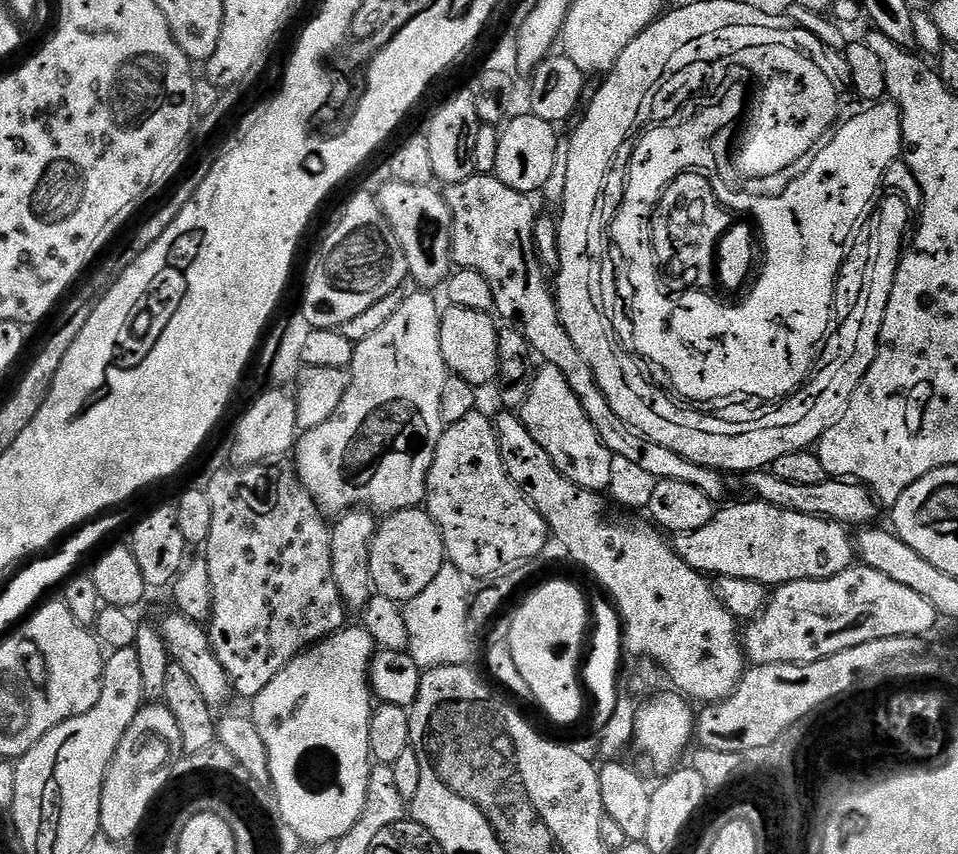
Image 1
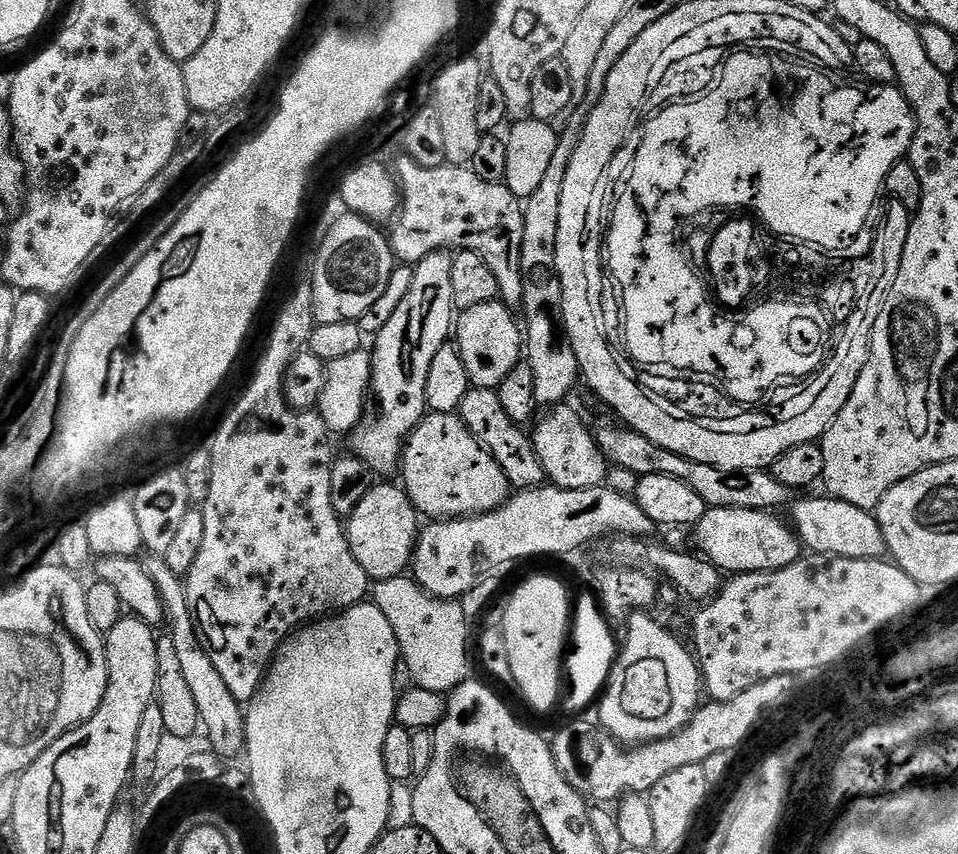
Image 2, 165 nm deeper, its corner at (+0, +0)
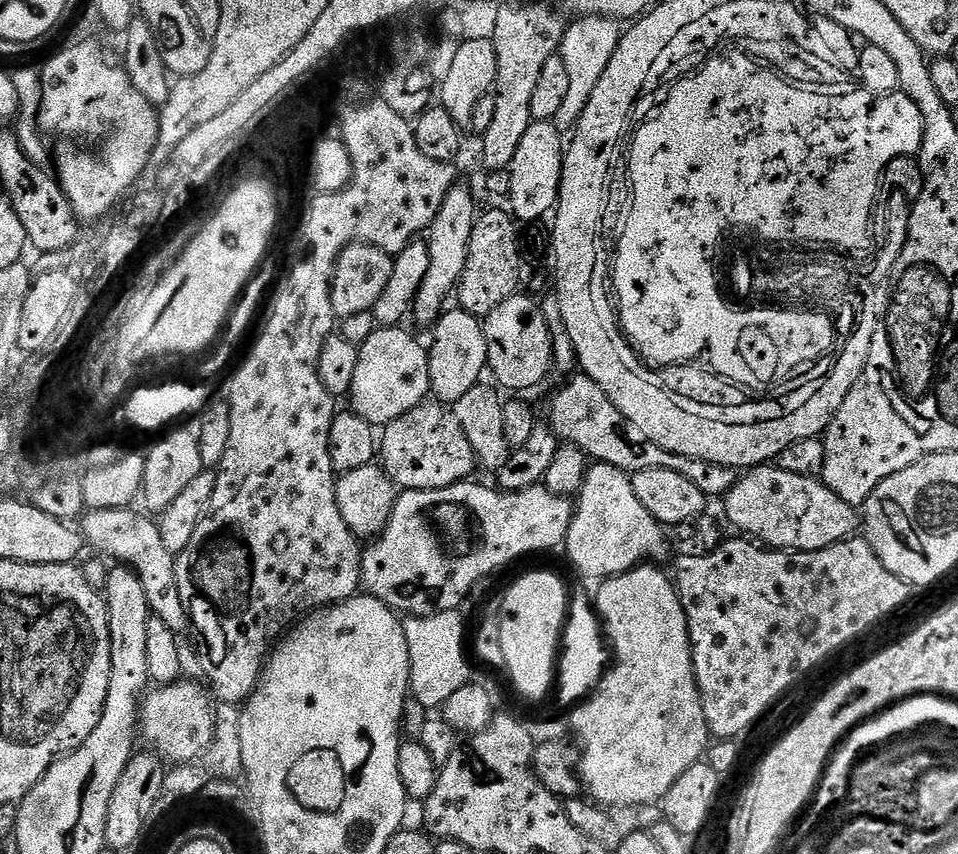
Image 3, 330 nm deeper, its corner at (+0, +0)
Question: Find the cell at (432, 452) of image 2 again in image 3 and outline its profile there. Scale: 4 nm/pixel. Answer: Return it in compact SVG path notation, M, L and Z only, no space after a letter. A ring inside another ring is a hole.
M425 402L402 414L383 429L378 440L378 460L384 473L400 490L438 490L465 483L478 465L466 436L447 407Z

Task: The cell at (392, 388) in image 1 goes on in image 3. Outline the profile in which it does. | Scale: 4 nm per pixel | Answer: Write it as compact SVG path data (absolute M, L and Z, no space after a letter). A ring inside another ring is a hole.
M463 182L452 185L452 189L442 198L442 206L438 206L438 214L426 233L426 243L430 250L430 270L426 270L426 278L416 295L414 316L422 323L432 326L445 311L444 299L455 293L456 285L466 264L466 254L470 244L472 224L478 215L476 200L472 192Z

